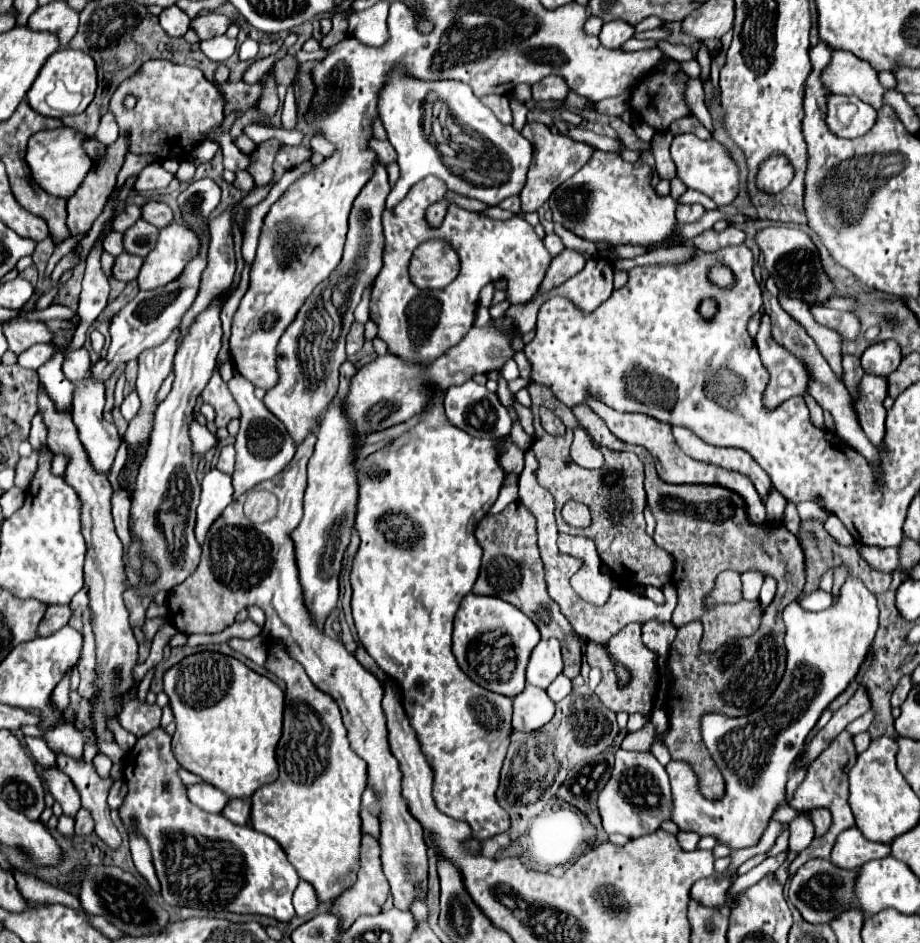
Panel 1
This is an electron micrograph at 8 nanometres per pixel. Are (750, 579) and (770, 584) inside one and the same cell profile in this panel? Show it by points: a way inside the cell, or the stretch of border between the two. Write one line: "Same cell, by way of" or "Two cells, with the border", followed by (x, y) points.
Two cells, with the border (756, 601), (759, 592), (761, 591), (761, 586), (765, 581), (765, 577)

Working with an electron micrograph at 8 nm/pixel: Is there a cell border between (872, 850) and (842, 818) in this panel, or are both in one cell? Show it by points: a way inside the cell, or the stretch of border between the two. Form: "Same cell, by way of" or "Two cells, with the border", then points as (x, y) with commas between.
Two cells, with the border (830, 859), (837, 836), (843, 830), (847, 830), (847, 828), (855, 825)

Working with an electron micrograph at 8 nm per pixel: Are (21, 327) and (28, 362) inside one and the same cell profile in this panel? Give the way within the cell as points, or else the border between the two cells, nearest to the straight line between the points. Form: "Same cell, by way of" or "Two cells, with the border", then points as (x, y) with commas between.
Two cells, with the border (18, 355), (21, 354), (23, 350), (27, 350), (27, 348), (33, 346), (33, 344), (52, 343)

